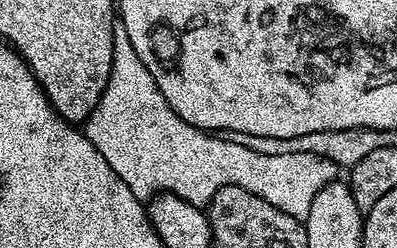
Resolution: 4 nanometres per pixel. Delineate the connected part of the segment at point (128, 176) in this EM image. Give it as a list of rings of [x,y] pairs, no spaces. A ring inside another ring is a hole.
[[[118,22],[114,26],[114,45],[112,46],[112,74],[108,74],[108,86],[104,86],[104,94],[100,94],[100,102],[96,102],[96,110],[84,122],[84,131],[92,146],[104,154],[104,162],[116,170],[120,182],[136,194],[143,202],[149,201],[159,193],[170,193],[179,196],[184,202],[206,206],[224,186],[240,186],[256,198],[264,198],[264,202],[272,202],[276,210],[284,210],[284,214],[292,214],[292,218],[305,221],[308,210],[312,210],[312,202],[316,194],[324,190],[324,186],[335,183],[339,179],[340,169],[328,158],[320,158],[320,154],[260,154],[256,150],[248,150],[248,146],[236,146],[236,142],[228,142],[225,135],[211,134],[201,128],[192,126],[168,106],[168,98],[160,94],[160,86],[156,86],[156,78],[148,71],[148,66],[140,62],[140,54],[132,46],[128,38],[128,30]]]

